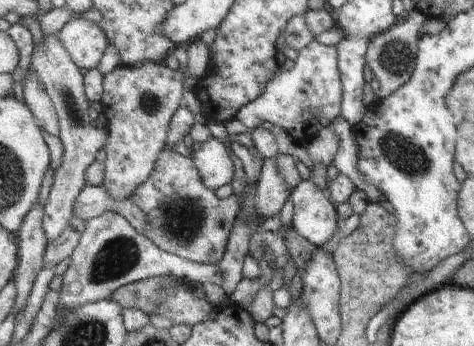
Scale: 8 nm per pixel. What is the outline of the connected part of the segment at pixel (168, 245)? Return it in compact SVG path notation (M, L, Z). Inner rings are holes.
M166 146L154 172L133 192L132 198L147 214L146 237L160 250L195 263L217 266L221 263L241 204L234 194L221 200L210 190L201 179L191 154L183 156Z

